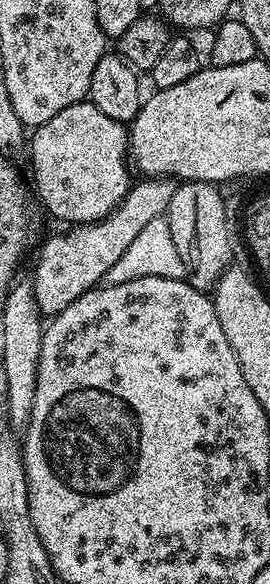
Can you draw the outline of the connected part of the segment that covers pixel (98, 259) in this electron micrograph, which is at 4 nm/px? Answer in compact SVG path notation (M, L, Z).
M172 177L145 178L141 183L132 185L125 199L117 209L98 222L74 225L66 234L53 234L45 243L40 243L37 254L37 267L33 270L31 281L37 308L42 315L52 316L63 312L67 304L79 300L87 291L93 289L104 279L105 273L127 252L131 240L151 224L151 220L165 218L169 213L171 196L175 189Z

